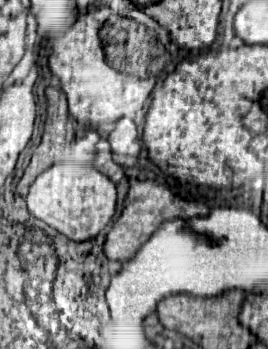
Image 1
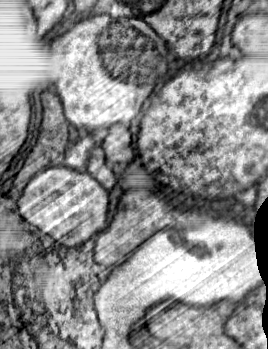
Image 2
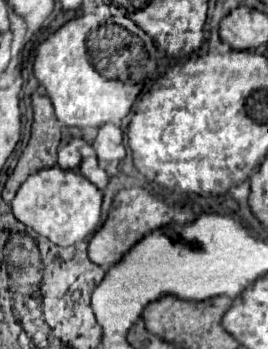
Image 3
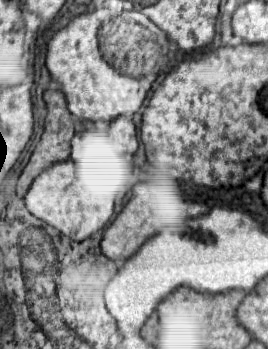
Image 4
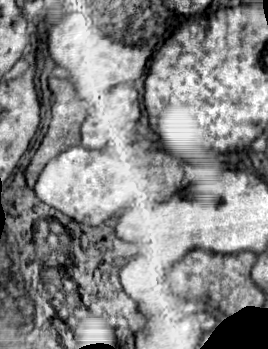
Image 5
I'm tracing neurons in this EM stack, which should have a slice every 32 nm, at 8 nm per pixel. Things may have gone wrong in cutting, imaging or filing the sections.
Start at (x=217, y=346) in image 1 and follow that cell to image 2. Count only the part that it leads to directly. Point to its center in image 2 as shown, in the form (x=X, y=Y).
(x=198, y=330)

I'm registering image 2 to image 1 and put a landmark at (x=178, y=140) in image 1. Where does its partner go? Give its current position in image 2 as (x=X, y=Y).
(x=172, y=149)

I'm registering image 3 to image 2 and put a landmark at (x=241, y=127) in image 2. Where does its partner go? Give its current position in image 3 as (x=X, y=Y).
(x=233, y=122)

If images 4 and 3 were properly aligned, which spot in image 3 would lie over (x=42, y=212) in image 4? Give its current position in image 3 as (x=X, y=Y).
(x=28, y=218)

